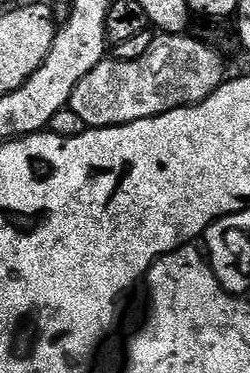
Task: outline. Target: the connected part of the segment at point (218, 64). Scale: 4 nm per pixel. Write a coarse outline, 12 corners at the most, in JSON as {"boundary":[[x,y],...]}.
{"boundary":[[162,33],[136,61],[110,57],[68,109],[90,129],[204,102],[219,51]]}

